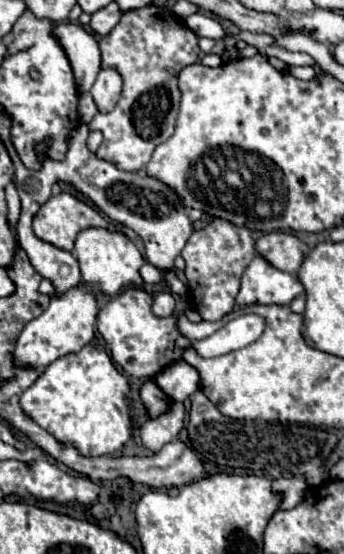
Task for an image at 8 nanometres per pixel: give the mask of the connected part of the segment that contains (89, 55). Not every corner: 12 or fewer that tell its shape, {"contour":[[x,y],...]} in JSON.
{"contour":[[79,24],[53,28],[80,92],[88,92],[101,70],[93,34]]}

